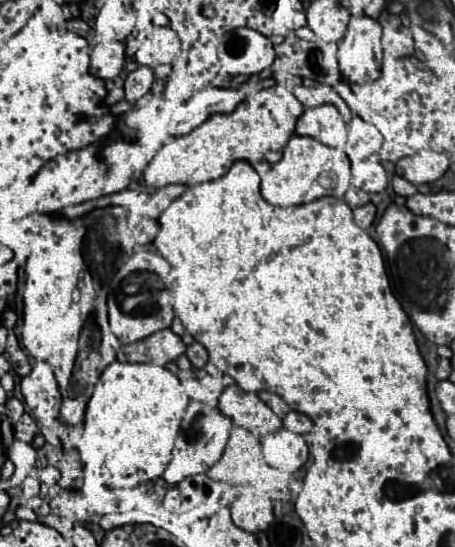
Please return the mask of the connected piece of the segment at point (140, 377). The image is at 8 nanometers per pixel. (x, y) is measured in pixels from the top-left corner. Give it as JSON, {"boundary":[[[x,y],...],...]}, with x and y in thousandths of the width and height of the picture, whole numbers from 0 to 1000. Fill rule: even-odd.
{"boundary":[[[253,658],[240,665],[240,676],[218,695],[213,709],[204,713],[182,771],[182,819],[178,841],[191,859],[222,859],[248,870],[244,892],[275,892],[301,888],[314,878],[341,878],[358,867],[376,841],[376,823],[385,797],[398,788],[402,753],[415,739],[411,720],[398,713],[393,691],[367,676],[363,669],[345,665],[288,665]]]}

